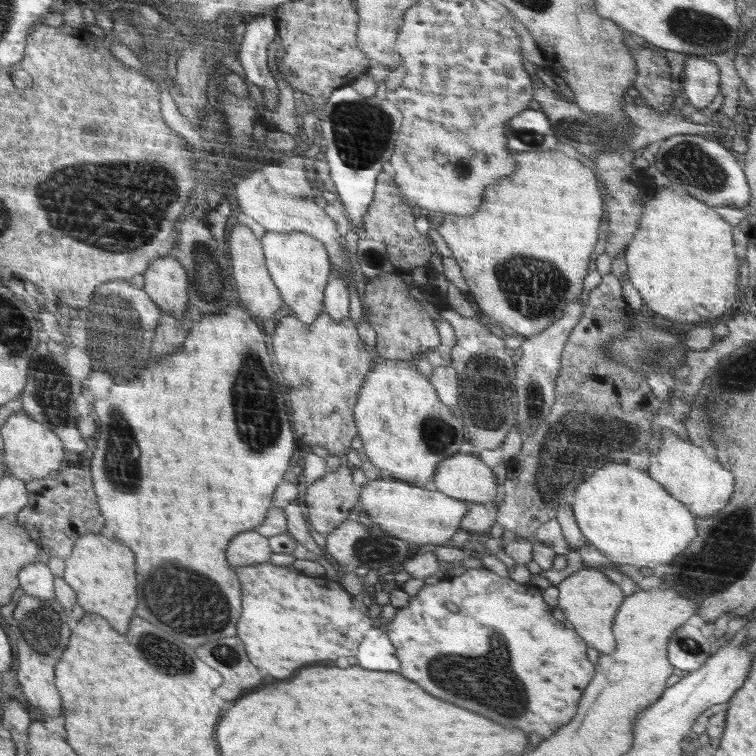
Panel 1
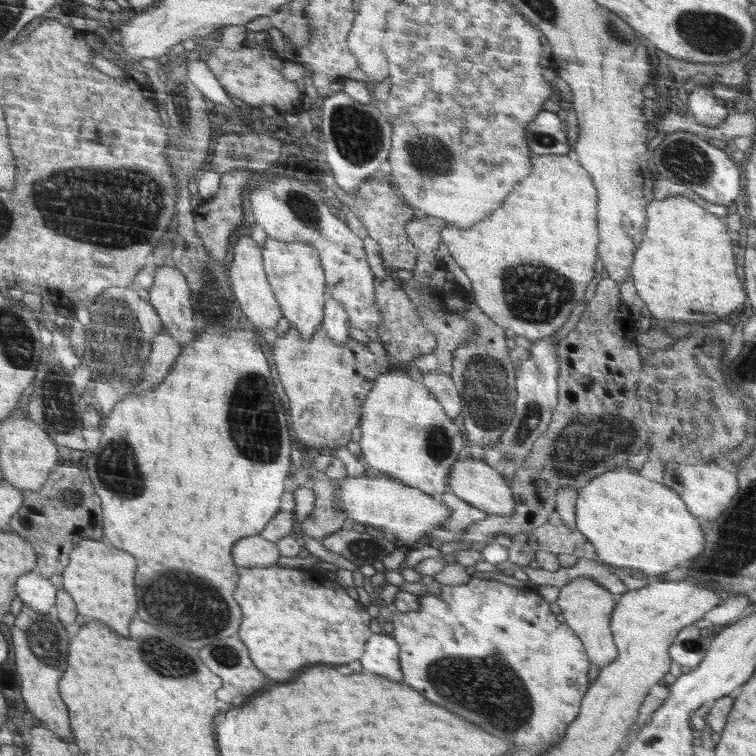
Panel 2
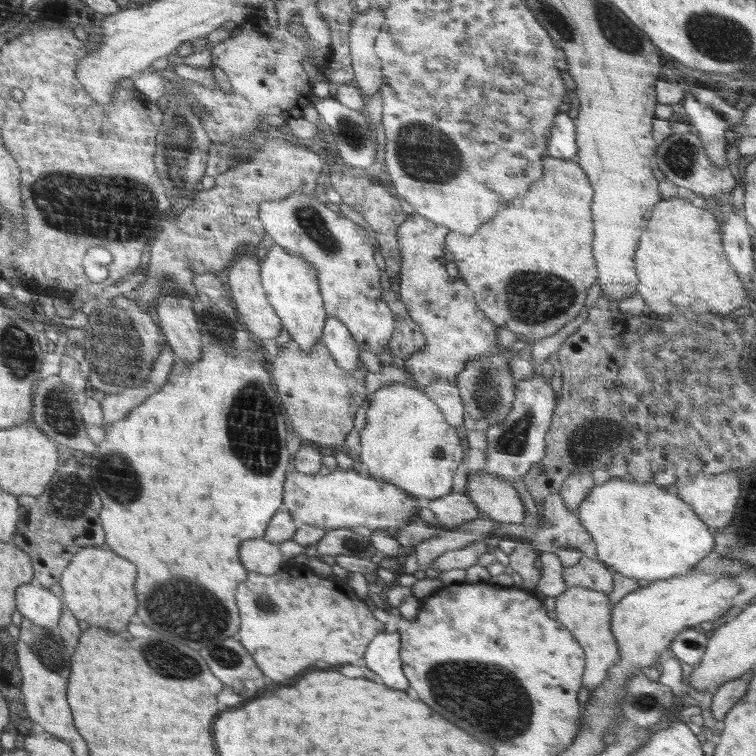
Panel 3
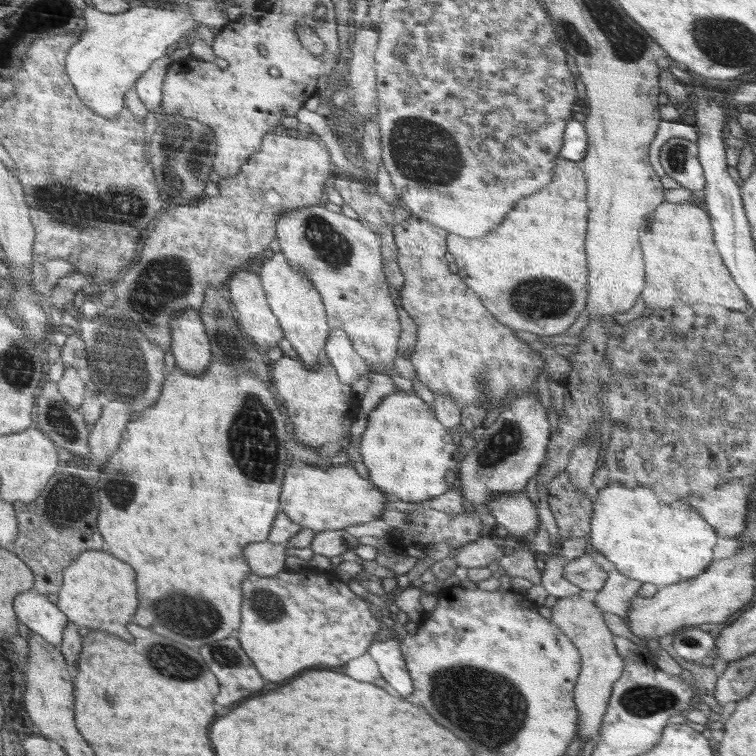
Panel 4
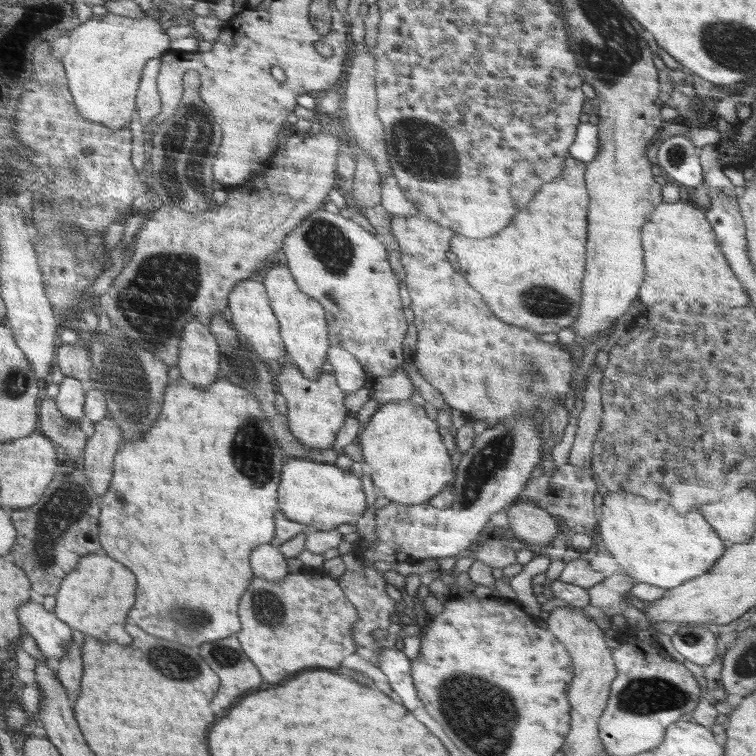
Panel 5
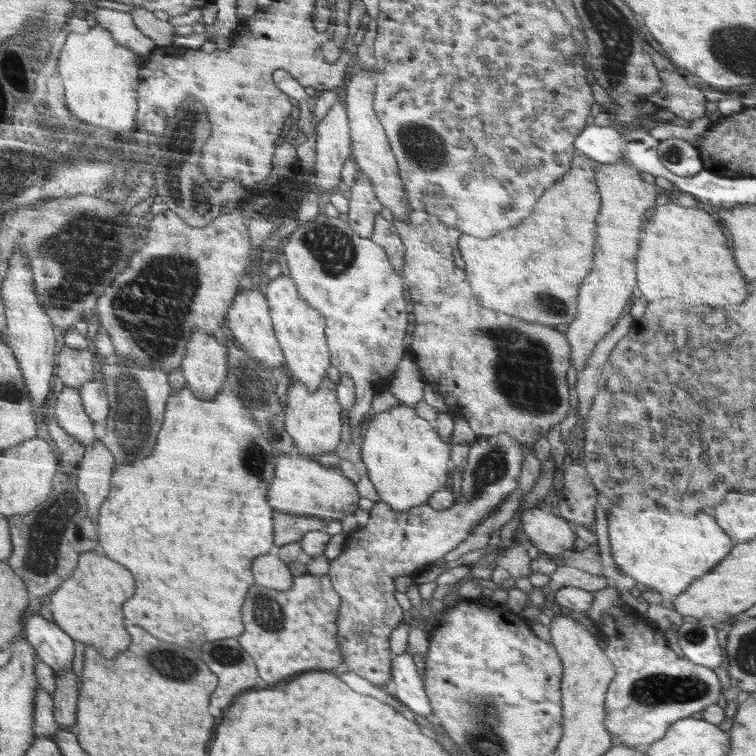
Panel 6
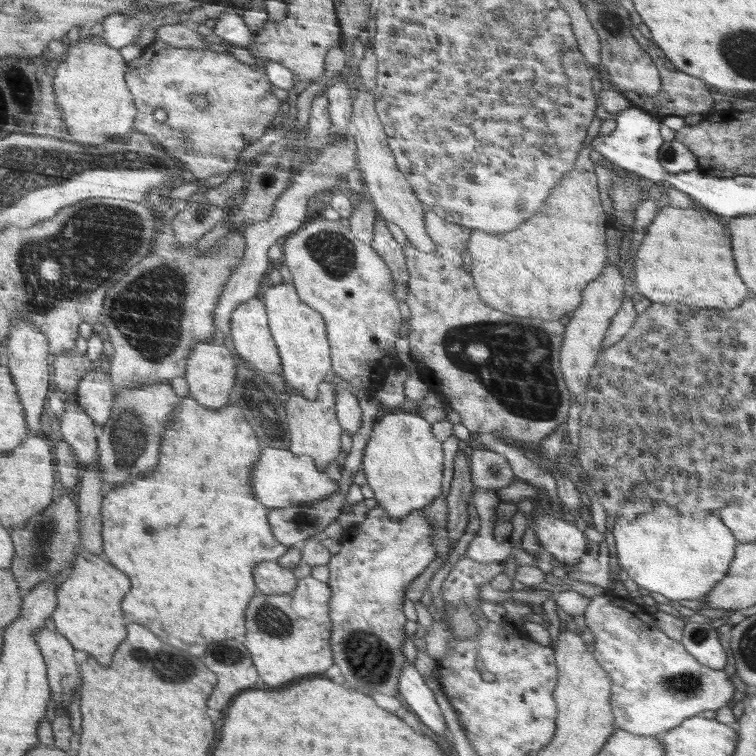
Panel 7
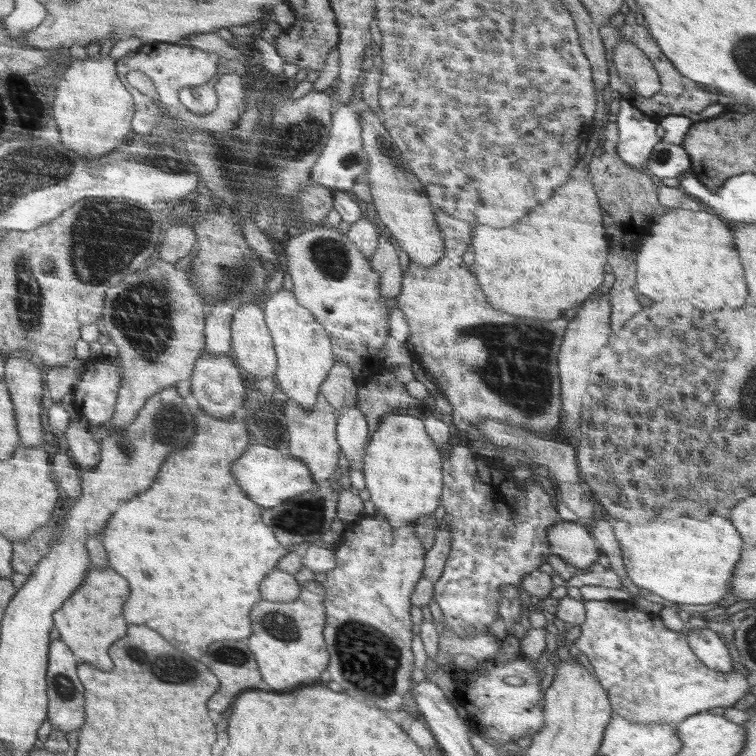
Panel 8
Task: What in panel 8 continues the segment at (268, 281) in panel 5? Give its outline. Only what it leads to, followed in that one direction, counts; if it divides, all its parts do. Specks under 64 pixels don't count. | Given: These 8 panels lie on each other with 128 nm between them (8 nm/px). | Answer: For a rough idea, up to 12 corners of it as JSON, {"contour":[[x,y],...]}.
{"contour":[[283,288],[264,302],[277,389],[310,410],[331,338]]}

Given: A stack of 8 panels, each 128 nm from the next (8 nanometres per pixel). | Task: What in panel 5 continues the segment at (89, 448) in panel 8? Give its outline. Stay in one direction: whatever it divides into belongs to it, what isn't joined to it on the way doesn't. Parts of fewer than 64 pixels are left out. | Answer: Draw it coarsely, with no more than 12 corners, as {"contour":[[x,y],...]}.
{"contour":[[66,376],[55,398],[74,424],[84,420],[81,381]]}

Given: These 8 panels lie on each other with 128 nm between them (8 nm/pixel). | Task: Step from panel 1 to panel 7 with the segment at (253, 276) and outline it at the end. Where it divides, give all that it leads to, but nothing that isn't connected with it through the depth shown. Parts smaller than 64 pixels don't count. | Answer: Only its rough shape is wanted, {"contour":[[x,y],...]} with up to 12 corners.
{"contour":[[258,298],[231,314],[238,356],[265,374],[280,374],[279,349]]}

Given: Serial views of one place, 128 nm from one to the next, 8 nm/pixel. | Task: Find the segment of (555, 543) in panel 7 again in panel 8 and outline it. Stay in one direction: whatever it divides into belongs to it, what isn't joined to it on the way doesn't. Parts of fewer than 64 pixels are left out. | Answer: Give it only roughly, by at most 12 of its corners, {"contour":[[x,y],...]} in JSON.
{"contour":[[574,521],[554,524],[551,552],[580,570],[600,556],[598,541]]}

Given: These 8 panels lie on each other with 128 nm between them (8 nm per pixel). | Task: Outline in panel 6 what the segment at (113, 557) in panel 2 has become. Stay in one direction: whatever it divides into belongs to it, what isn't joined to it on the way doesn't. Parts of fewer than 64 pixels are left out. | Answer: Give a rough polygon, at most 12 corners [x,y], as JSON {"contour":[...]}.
{"contour":[[94,550],[47,598],[53,622],[106,660],[124,652],[132,574]]}

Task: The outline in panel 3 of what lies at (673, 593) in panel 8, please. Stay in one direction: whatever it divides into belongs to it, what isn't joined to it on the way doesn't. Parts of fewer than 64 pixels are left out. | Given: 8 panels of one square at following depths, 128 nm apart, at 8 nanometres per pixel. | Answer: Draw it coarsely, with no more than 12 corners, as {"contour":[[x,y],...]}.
{"contour":[[628,477],[577,515],[591,554],[637,581],[688,575],[715,548],[676,492]]}

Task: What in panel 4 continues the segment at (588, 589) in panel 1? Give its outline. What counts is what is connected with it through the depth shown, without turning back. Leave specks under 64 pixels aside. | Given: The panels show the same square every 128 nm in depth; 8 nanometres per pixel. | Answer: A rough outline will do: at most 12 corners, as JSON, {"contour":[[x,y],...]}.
{"contour":[[591,592],[558,599],[550,620],[582,653],[582,742],[599,734],[624,662]]}

